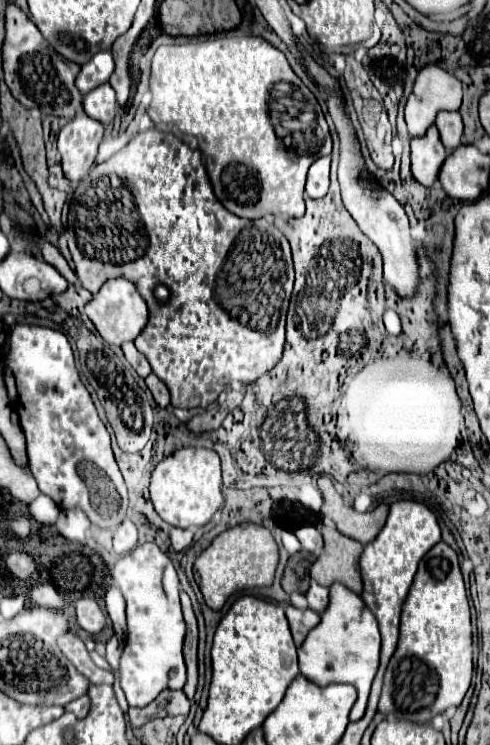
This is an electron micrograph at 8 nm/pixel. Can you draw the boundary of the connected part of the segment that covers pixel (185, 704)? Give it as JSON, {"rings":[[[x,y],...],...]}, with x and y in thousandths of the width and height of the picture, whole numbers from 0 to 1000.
{"rings":[[[355,926],[351,938],[339,948],[339,954],[345,960],[373,960],[386,958],[390,949],[388,940],[371,926]]]}

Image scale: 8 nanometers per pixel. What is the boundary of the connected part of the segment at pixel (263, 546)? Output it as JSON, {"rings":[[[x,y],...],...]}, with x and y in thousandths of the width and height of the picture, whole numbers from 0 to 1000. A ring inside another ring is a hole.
{"rings":[[[486,703],[445,717],[429,728],[429,733],[412,738],[412,744],[396,754],[396,773],[424,816],[449,819],[478,795],[522,787],[551,787],[563,757],[567,757],[567,733],[555,717],[522,703]]]}

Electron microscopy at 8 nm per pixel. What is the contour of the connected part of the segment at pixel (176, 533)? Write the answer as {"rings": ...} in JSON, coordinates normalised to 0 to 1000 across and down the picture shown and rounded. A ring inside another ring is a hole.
{"rings":[[[351,709],[351,711],[347,711],[351,736],[355,736],[359,741],[380,738],[380,736],[392,730],[392,719],[396,719],[396,714],[392,714],[392,711],[376,711],[376,709]]]}

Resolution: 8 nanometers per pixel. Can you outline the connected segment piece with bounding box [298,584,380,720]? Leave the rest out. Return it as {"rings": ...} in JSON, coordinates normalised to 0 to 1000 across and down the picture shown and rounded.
{"rings":[[[678,784],[673,808],[657,824],[653,838],[624,854],[620,864],[608,870],[612,902],[637,915],[649,915],[653,921],[678,915],[718,918],[731,926],[731,937],[714,956],[714,966],[735,966],[747,953],[755,921],[771,899],[771,886],[776,886],[776,848],[767,830],[751,821],[747,811],[731,797],[714,795],[698,784]]]}

